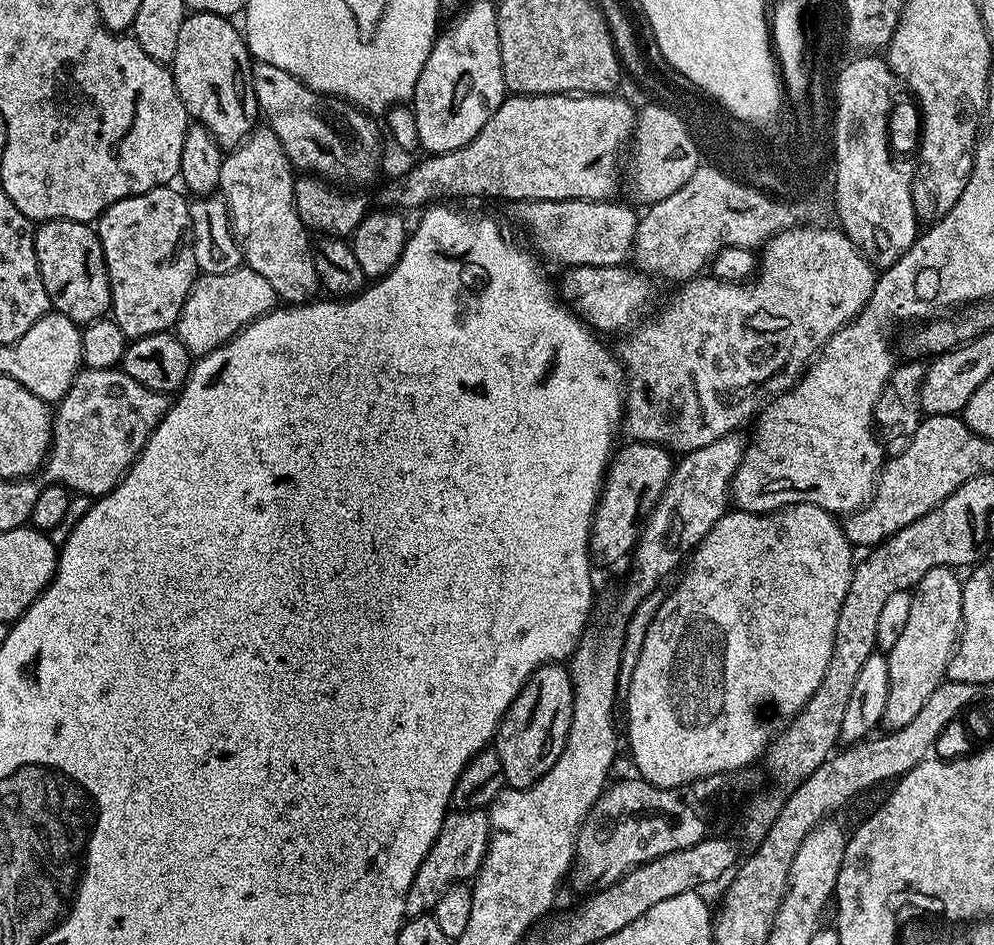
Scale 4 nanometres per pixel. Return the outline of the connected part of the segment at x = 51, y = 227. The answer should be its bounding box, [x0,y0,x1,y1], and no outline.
[34,220,112,326]

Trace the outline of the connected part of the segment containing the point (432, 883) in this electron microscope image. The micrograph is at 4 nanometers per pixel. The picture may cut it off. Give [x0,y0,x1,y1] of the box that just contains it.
[406,808,491,917]

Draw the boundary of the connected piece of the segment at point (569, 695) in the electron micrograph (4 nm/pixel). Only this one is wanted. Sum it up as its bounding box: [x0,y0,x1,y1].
[494,662,574,788]

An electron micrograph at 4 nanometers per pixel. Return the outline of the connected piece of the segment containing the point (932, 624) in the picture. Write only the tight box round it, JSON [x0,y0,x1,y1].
[882,567,964,729]

